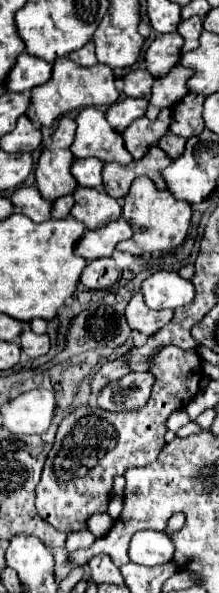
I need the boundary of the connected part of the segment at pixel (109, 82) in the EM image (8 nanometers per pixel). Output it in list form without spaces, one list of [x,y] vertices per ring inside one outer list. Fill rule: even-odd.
[[[61,57],[53,63],[51,81],[33,89],[33,97],[31,97],[33,103],[29,105],[27,117],[39,125],[53,127],[53,123],[59,117],[63,117],[71,111],[79,111],[85,107],[109,107],[117,99],[119,99],[119,91],[115,87],[115,77],[109,67],[97,63],[95,67],[79,69],[79,65],[73,65],[73,61],[69,61],[69,57]]]

